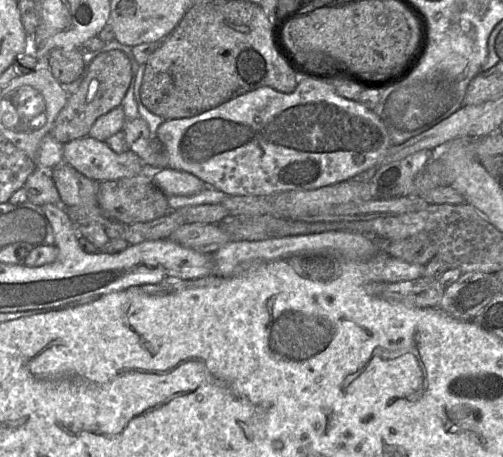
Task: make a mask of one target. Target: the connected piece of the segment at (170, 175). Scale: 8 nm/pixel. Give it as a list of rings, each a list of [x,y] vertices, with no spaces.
[[[162,168],[151,173],[157,188],[165,195],[189,196],[202,191],[207,185],[195,175],[170,168]]]

